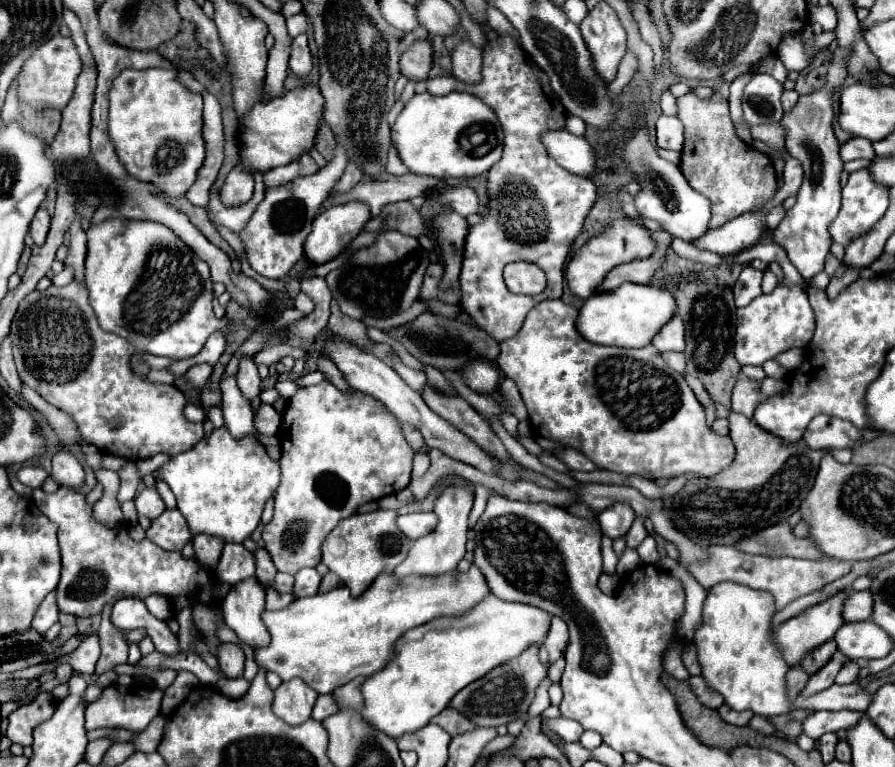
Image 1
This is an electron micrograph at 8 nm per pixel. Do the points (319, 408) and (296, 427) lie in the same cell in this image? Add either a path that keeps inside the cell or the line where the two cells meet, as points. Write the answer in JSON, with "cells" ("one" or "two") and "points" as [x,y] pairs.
{"cells":"one","points":[[311,422]]}

